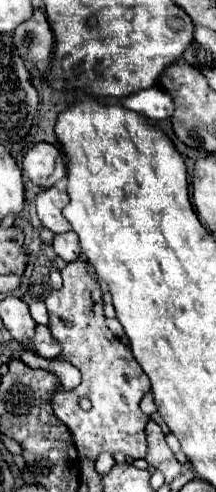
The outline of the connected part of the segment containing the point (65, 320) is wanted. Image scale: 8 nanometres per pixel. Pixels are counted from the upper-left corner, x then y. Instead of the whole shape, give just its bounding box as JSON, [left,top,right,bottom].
[44,255,150,461]

